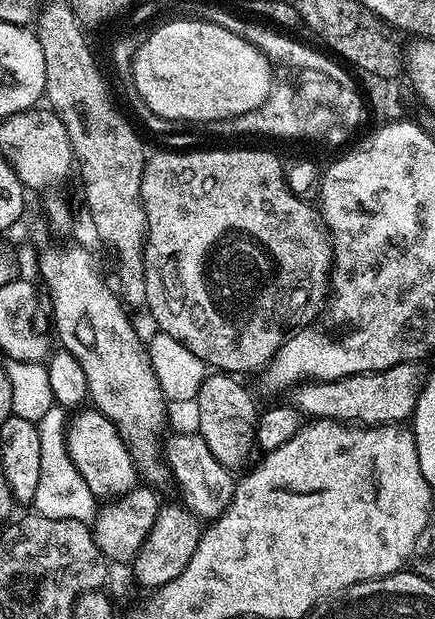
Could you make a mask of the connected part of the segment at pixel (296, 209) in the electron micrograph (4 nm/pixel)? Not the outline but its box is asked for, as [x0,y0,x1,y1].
[140,149,334,375]

